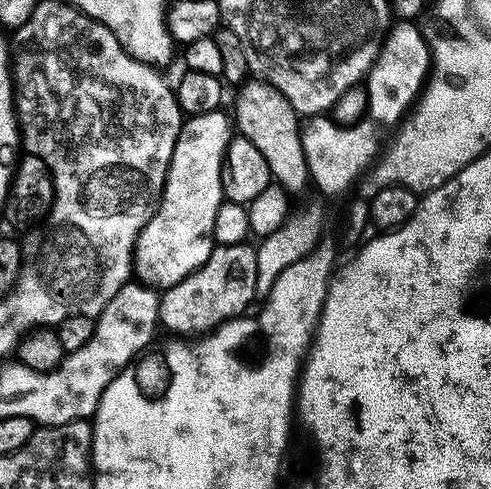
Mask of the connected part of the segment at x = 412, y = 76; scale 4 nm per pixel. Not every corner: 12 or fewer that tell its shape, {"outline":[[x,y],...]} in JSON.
{"outline":[[400,20],[370,71],[370,118],[392,126],[420,98],[430,46]]}

